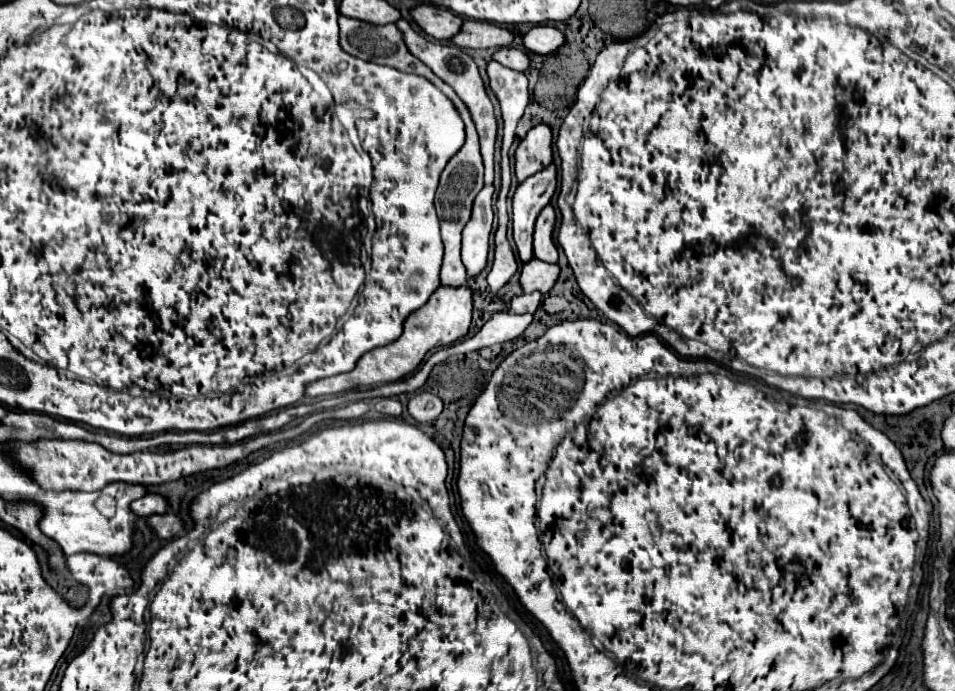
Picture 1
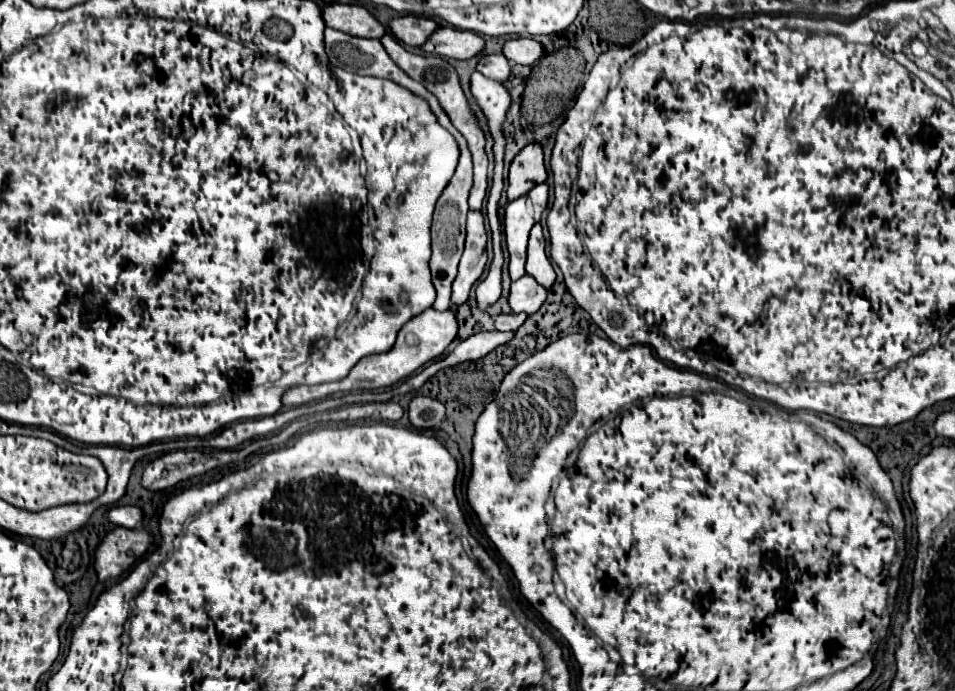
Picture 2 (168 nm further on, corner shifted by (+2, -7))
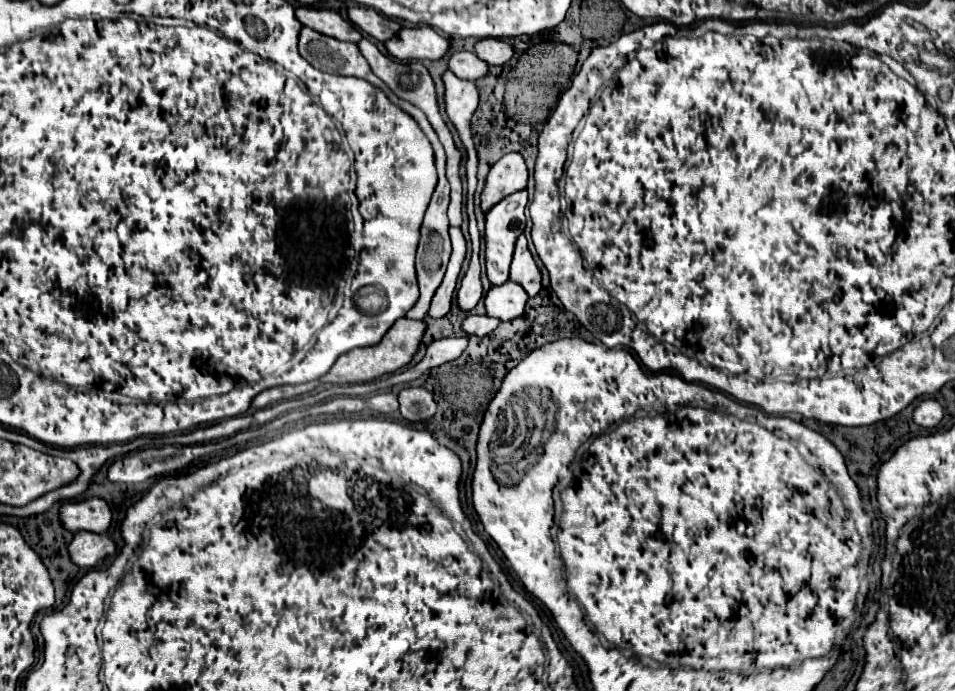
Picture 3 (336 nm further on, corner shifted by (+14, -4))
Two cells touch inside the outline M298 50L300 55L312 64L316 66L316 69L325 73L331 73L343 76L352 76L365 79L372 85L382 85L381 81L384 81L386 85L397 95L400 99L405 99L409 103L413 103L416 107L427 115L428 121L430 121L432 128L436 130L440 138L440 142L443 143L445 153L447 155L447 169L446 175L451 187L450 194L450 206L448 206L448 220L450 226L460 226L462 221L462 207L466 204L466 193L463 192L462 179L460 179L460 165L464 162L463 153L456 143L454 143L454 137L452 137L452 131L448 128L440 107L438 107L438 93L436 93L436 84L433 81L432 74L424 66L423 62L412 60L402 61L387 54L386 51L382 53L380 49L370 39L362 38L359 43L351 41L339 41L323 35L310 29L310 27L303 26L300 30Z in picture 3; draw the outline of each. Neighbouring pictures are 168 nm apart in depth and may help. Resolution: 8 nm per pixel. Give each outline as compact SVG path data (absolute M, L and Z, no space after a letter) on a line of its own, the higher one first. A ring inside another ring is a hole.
M303 26L300 30L298 50L300 55L325 73L365 79L372 85L382 85L357 43L339 41Z
M362 38L357 45L377 78L384 81L384 83L386 83L386 85L400 99L405 99L409 103L413 103L416 107L419 107L419 109L427 115L427 119L430 121L432 128L436 130L436 134L438 134L440 142L443 143L447 155L446 175L451 187L451 201L447 212L448 220L450 226L460 226L461 223L463 223L462 207L466 204L466 193L463 192L462 179L460 179L460 165L464 162L463 153L458 147L456 147L454 137L452 137L452 131L448 128L448 125L446 121L444 121L444 117L442 117L442 113L440 112L440 107L438 107L438 93L436 93L436 84L433 81L432 74L424 66L423 62L416 60L402 61L387 54L386 51L382 53L382 51L378 49L376 44L370 39Z

